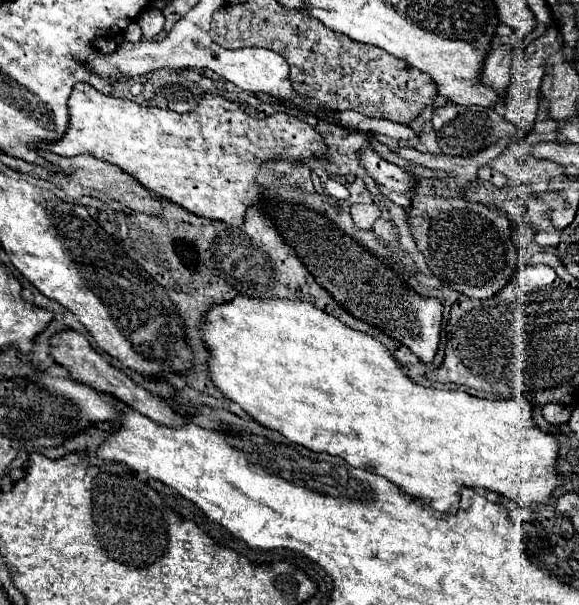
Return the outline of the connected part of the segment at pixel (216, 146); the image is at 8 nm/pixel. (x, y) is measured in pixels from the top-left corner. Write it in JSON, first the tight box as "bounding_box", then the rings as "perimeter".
{"bounding_box":[41,83,325,225],"perimeter":[[[77,83],[73,87],[73,91],[71,91],[71,97],[69,97],[69,125],[67,125],[67,131],[63,133],[63,137],[57,139],[57,141],[45,141],[45,143],[41,143],[41,147],[51,151],[51,153],[57,153],[61,157],[75,157],[75,155],[87,153],[87,155],[103,159],[103,161],[107,161],[111,165],[119,165],[123,171],[127,171],[131,177],[135,177],[135,181],[139,181],[141,185],[147,185],[147,189],[153,191],[155,195],[167,199],[167,201],[173,201],[173,203],[177,203],[177,205],[181,205],[181,207],[185,207],[185,209],[189,209],[189,211],[193,211],[197,215],[203,215],[203,217],[209,217],[209,219],[221,219],[221,221],[225,221],[229,225],[241,225],[245,209],[253,201],[259,201],[259,187],[257,187],[257,181],[255,181],[255,173],[257,173],[257,169],[259,169],[263,159],[281,155],[285,159],[301,161],[301,159],[311,157],[311,155],[325,155],[325,143],[319,137],[319,133],[311,125],[307,125],[305,121],[301,121],[297,117],[291,117],[287,113],[273,113],[273,115],[269,115],[265,119],[253,119],[237,103],[231,103],[221,95],[207,93],[207,95],[203,95],[203,99],[201,99],[201,103],[199,103],[199,107],[195,111],[179,115],[179,113],[173,113],[173,111],[165,111],[165,109],[157,109],[157,107],[141,107],[141,105],[137,105],[133,101],[127,101],[127,99],[117,99],[117,97],[103,95],[97,89],[93,89],[89,83]]]}

